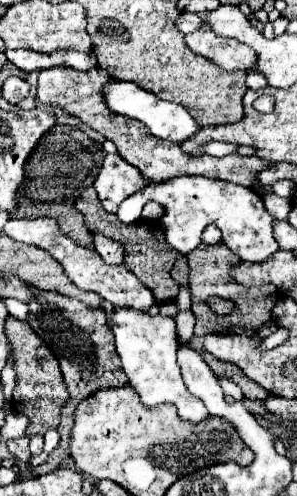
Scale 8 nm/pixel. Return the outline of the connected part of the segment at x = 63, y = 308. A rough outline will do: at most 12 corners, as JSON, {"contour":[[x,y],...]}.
{"contour":[[38,290],[28,324],[56,354],[70,402],[60,444],[30,480],[68,458],[76,406],[126,384],[106,312]]}

